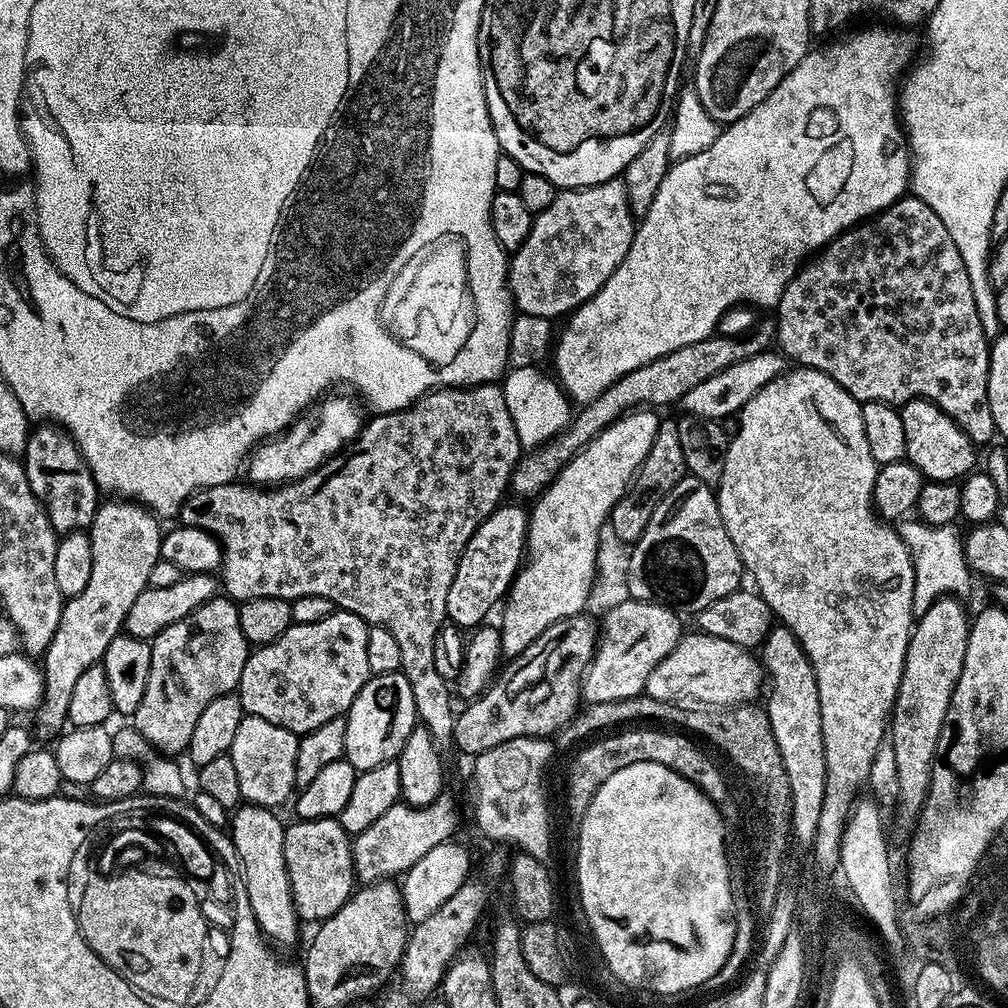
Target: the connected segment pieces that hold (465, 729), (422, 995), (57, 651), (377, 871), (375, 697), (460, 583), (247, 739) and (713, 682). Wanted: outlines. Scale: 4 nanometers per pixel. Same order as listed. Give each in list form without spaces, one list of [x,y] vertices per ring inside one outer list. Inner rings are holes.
[[[588,614],[568,617],[568,629],[556,652],[548,656],[544,664],[544,677],[533,688],[526,677],[511,676],[501,671],[491,685],[465,707],[468,709],[457,715],[452,735],[455,747],[460,747],[462,751],[469,752],[469,757],[475,758],[480,752],[490,750],[507,739],[523,736],[552,738],[565,728],[581,707],[584,672],[598,643],[598,628],[592,625],[591,619],[593,617]]]
[[[461,883],[453,896],[443,904],[430,918],[415,925],[408,933],[408,944],[404,948],[404,957],[400,960],[398,976],[404,983],[403,995],[409,1001],[423,1002],[433,995],[432,992],[444,983],[444,975],[464,944],[476,928],[476,919],[484,912],[484,892],[476,884]]]
[[[108,498],[101,503],[88,532],[92,543],[90,582],[82,594],[71,597],[62,610],[58,630],[42,657],[44,698],[35,709],[35,735],[56,738],[65,731],[70,710],[70,693],[78,677],[90,666],[101,663],[106,646],[121,635],[124,619],[134,606],[134,598],[148,587],[150,570],[160,559],[161,521],[139,502],[127,498]]]
[[[442,794],[425,808],[412,808],[397,802],[378,818],[378,822],[355,833],[352,840],[352,871],[361,885],[375,884],[378,880],[399,877],[419,864],[420,859],[434,846],[449,843],[456,830],[456,808],[448,794]]]
[[[403,671],[369,678],[346,715],[348,725],[344,759],[360,772],[385,764],[387,760],[395,760],[406,738],[410,738],[412,729],[418,724],[414,694],[410,694],[410,682],[406,682]]]
[[[501,503],[478,526],[476,533],[466,542],[462,558],[458,562],[458,570],[454,574],[454,582],[450,582],[450,594],[446,598],[448,620],[461,630],[472,630],[485,623],[484,615],[492,607],[499,605],[505,599],[506,593],[516,579],[516,573],[522,567],[522,557],[526,552],[526,533],[528,531],[529,513],[524,512],[516,504]]]
[[[245,715],[238,734],[234,734],[230,755],[238,769],[238,786],[242,786],[242,797],[247,803],[276,810],[279,804],[293,799],[299,745],[297,733],[274,726],[274,722],[266,722],[266,718]]]
[[[681,635],[674,650],[643,677],[642,688],[650,698],[671,704],[695,702],[700,706],[740,706],[761,695],[766,672],[749,649],[726,642],[726,638],[695,635]]]

